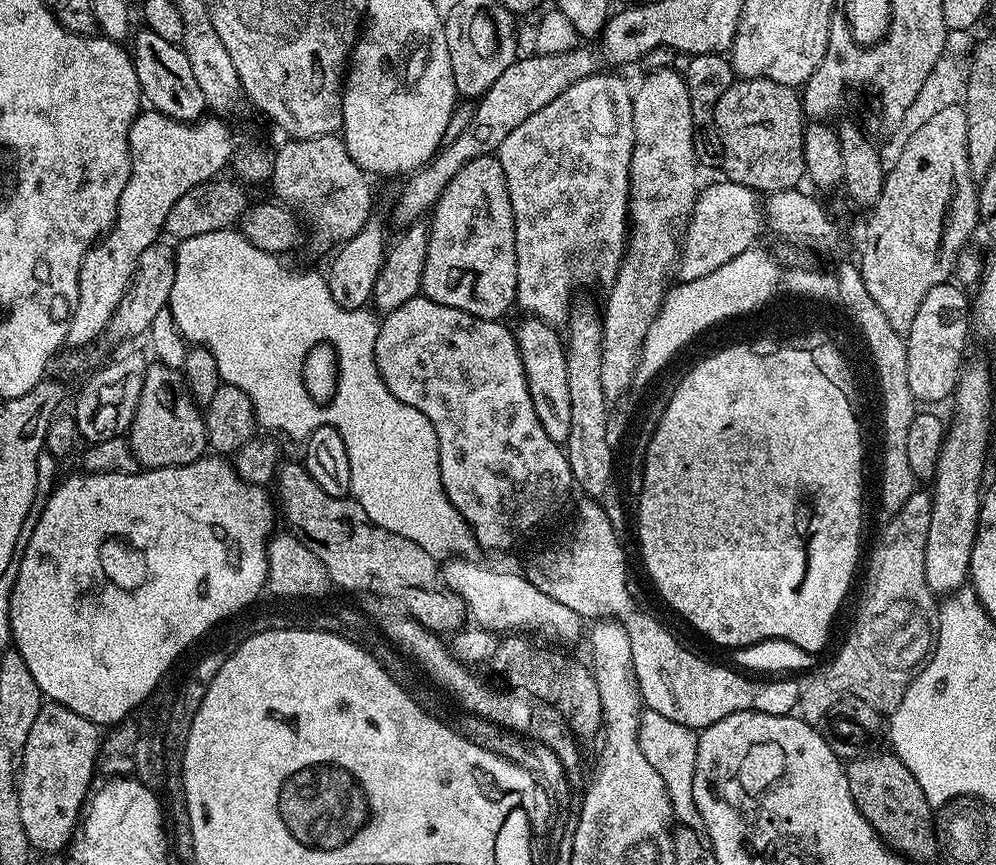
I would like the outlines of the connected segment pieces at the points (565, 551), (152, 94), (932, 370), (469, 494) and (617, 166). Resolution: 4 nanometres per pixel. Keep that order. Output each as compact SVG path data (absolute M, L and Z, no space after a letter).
M597 499L581 501L572 533L561 544L538 553L529 562L526 575L542 594L550 594L550 598L562 602L562 606L574 610L585 621L611 618L623 626L626 638L630 638L632 669L645 709L695 730L706 729L735 712L790 716L797 711L801 685L794 679L753 678L735 667L711 664L698 653L683 648L654 617L639 612L628 589L628 560L620 545L622 537L614 532Z
M146 26L141 27L141 32L138 32L135 33L136 45L131 45L130 55L134 70L138 74L141 97L147 103L149 100L152 103L149 105L155 111L180 120L183 124L199 121L209 111L209 106L194 79L194 69L186 59L183 47L174 42L165 42Z
M949 282L934 286L914 322L906 334L906 382L910 382L910 394L924 406L936 406L939 400L947 401L956 390L960 370L966 363L964 347L968 344L970 332L970 296L959 283Z
M421 294L410 298L410 302L402 302L398 310L387 313L379 321L374 354L376 355L376 373L382 378L382 382L386 382L390 394L394 394L398 402L406 402L406 406L414 406L414 410L422 410L422 414L426 414L426 418L434 426L434 434L438 438L438 450L440 451L442 486L446 490L449 502L456 507L458 514L462 514L464 521L472 527L477 545L481 549L489 548L492 552L504 552L507 548L514 547L531 528L538 527L567 498L568 491L573 491L574 481L568 465L567 451L550 438L546 438L546 430L542 430L542 422L538 422L538 414L534 414L534 402L530 402L528 379L526 370L522 366L522 354L518 350L516 333L511 327L508 329L504 322L471 316L468 312L442 306Z
M597 74L595 76L587 76L582 82L574 82L574 86L570 86L570 90L566 90L562 94L558 94L558 98L554 98L554 102L550 102L550 106L542 106L542 110L538 110L538 114L530 114L530 118L526 118L526 122L522 122L522 126L518 126L518 130L510 130L510 134L506 134L506 142L502 142L498 159L502 166L502 174L506 174L506 186L510 194L510 206L514 210L514 230L516 231L516 265L518 266L518 278L516 279L516 304L518 308L524 311L529 317L537 320L544 320L547 324L560 326L567 321L570 315L570 309L574 304L574 295L576 284L604 284L603 286L611 285L616 279L620 264L624 261L624 254L628 242L628 229L630 227L630 217L628 214L628 191L632 189L630 186L630 162L634 154L634 110L632 109L633 89L628 89L628 84L620 76L604 76L605 74Z

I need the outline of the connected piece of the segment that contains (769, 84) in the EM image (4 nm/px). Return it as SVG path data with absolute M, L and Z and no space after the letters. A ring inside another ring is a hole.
M737 79L718 98L714 132L720 135L723 175L757 194L794 188L805 179L804 130L806 117L802 96L795 87L773 80Z

